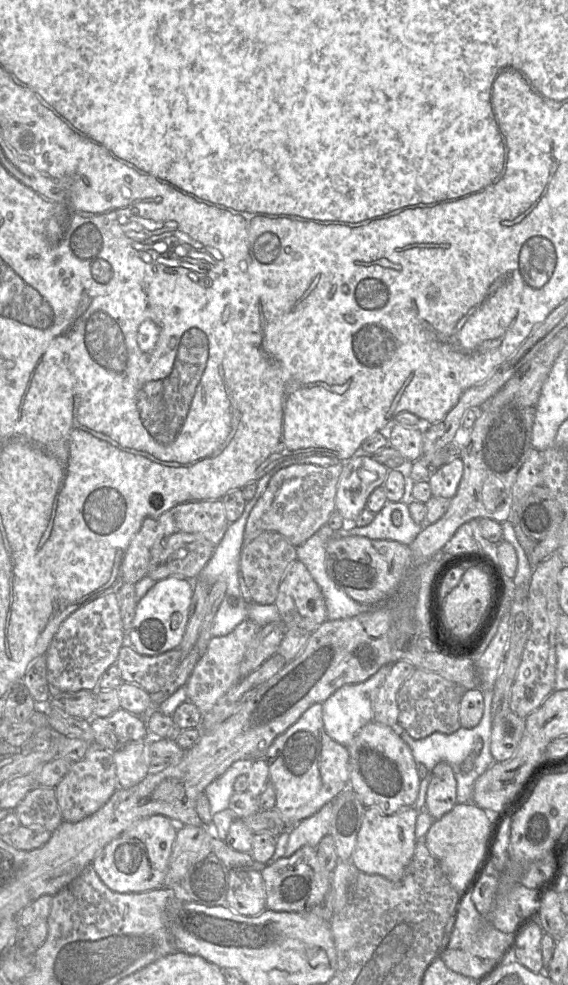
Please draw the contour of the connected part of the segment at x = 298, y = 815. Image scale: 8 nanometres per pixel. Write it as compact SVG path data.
M321 703L310 706L292 726L273 741L266 755L269 766L269 781L273 783L276 791L276 809L288 829L318 812L349 786L348 749L334 741L326 733L322 711Z

